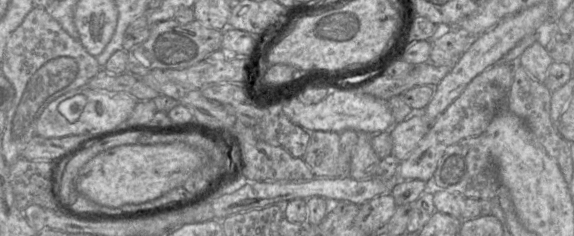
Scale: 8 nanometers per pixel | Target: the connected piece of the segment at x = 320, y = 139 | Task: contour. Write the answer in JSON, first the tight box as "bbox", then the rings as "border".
{"bbox":[303,131,350,177],"border":[[[312,131],[303,156],[316,177],[349,176],[350,162],[342,161],[340,134],[332,131]]]}

